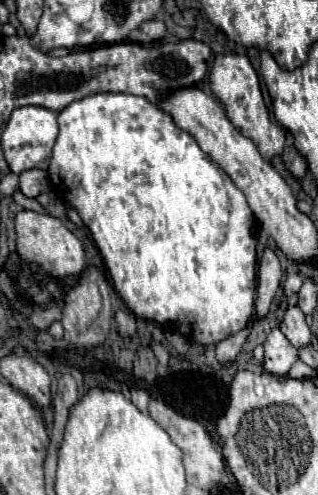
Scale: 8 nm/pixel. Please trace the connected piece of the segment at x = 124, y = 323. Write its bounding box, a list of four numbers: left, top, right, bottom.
[116,309,138,337]

